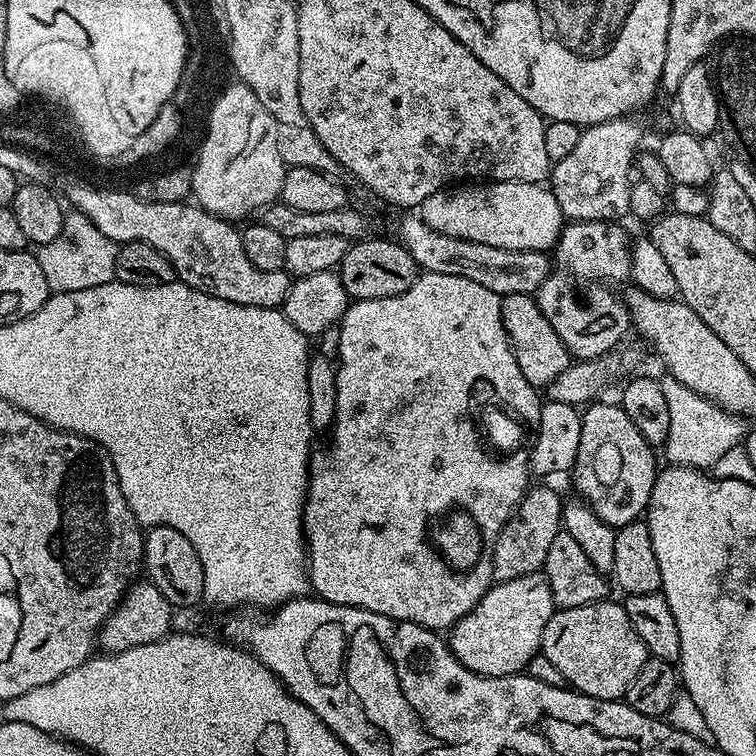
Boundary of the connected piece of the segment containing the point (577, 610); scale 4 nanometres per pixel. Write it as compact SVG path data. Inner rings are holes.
M605 598L594 604L561 608L553 612L540 639L542 653L558 668L565 685L581 692L583 696L593 696L599 700L620 700L627 697L630 682L638 678L638 670L642 670L642 666L650 659L642 638L634 634L634 626L630 626L630 618L626 618L623 603L611 604L610 601L611 599Z

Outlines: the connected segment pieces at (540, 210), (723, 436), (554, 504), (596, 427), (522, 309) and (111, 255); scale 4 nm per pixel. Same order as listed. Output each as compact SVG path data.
M517 180L464 182L459 186L439 188L418 206L418 215L430 230L438 230L438 234L506 250L548 252L555 249L566 227L566 218L551 187Z
M671 378L660 380L662 394L666 394L666 406L670 406L670 434L668 440L662 445L663 451L668 451L667 463L681 468L699 468L708 470L711 464L716 464L732 447L739 445L746 435L746 424L741 417L733 416L724 408L711 404L706 398L699 396L694 390L682 386L682 382Z
M529 487L512 517L494 538L493 544L496 545L492 548L490 559L492 575L497 581L522 578L543 569L546 550L550 550L550 542L554 542L554 538L562 530L561 507L562 496L554 489Z
M592 402L582 412L582 442L578 442L578 458L574 462L570 479L576 487L575 495L594 510L594 514L611 526L617 529L626 526L632 520L641 519L645 515L650 494L654 490L654 482L658 471L656 456L653 445L638 434L634 422L626 414L626 410L619 403L600 404Z
M535 295L501 296L500 309L502 326L506 330L512 353L518 362L518 370L522 370L522 378L526 378L526 382L530 382L533 388L544 390L570 365L570 357L562 338L558 338L558 334L554 334L554 326L546 322L546 314L538 310Z
M69 211L64 218L63 228L54 242L41 244L35 251L38 264L42 267L51 293L66 293L113 283L116 277L117 250L113 243L84 214Z

